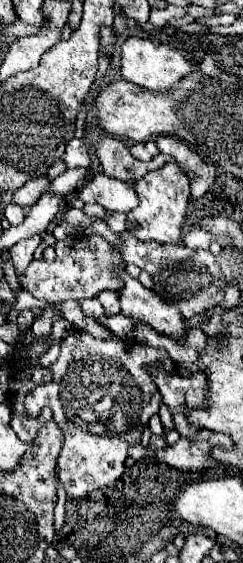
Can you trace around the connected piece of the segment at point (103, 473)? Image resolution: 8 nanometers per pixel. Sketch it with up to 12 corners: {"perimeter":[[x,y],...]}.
{"perimeter":[[81,330],[25,396],[65,436],[67,496],[121,478],[161,394],[133,340]]}

